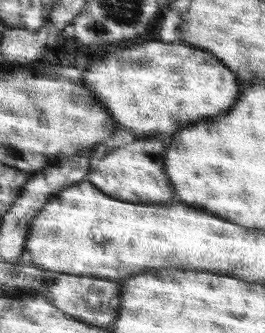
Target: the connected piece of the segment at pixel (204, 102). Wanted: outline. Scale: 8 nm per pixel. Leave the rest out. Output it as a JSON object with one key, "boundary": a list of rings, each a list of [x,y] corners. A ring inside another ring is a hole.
{"boundary":[[[154,36],[154,40],[146,44],[139,42],[124,50],[114,50],[113,47],[108,47],[108,50],[112,52],[102,52],[100,56],[87,62],[81,80],[95,94],[97,101],[107,107],[117,124],[129,129],[137,137],[145,134],[167,138],[186,125],[219,117],[234,106],[239,92],[244,88],[244,84],[230,67],[224,66],[214,55],[196,49],[185,41],[166,44]]]}

